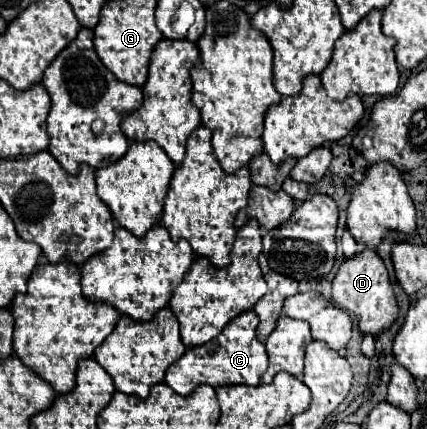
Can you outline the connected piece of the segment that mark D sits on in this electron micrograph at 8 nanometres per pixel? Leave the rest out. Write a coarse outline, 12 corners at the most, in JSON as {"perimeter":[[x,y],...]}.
{"perimeter":[[368,249],[342,261],[332,301],[362,333],[388,329],[398,305],[386,265]]}

